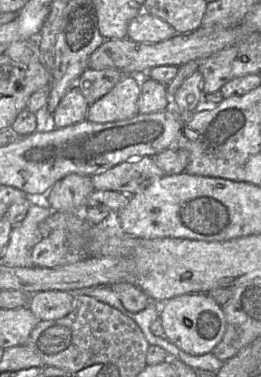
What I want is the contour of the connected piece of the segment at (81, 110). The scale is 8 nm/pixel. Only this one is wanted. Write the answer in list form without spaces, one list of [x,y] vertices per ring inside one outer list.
[[[77,86],[70,88],[52,113],[57,128],[69,126],[86,119],[89,104]]]

